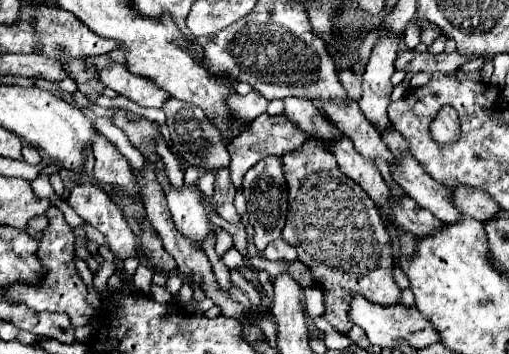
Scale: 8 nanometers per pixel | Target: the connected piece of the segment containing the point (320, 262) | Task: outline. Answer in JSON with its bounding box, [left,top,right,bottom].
[281,140,401,332]

